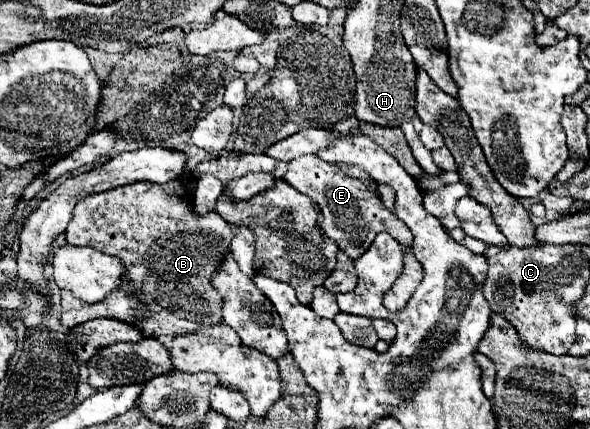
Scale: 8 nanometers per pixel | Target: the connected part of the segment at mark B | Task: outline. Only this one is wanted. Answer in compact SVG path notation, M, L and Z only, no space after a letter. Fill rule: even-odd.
M182 176L166 184L136 182L130 186L118 186L102 194L92 194L76 204L74 218L66 228L68 244L90 246L110 256L116 256L126 266L126 282L134 286L134 294L126 294L126 290L114 290L114 294L108 294L108 298L96 302L96 306L90 306L74 297L70 291L61 289L60 324L64 328L72 328L97 318L114 318L138 326L144 338L158 338L188 334L192 330L200 330L222 322L222 296L210 286L210 276L216 272L218 264L222 262L222 256L230 250L232 232L228 228L228 222L218 212L198 216L194 212L190 198L184 198L180 192L186 192Z

